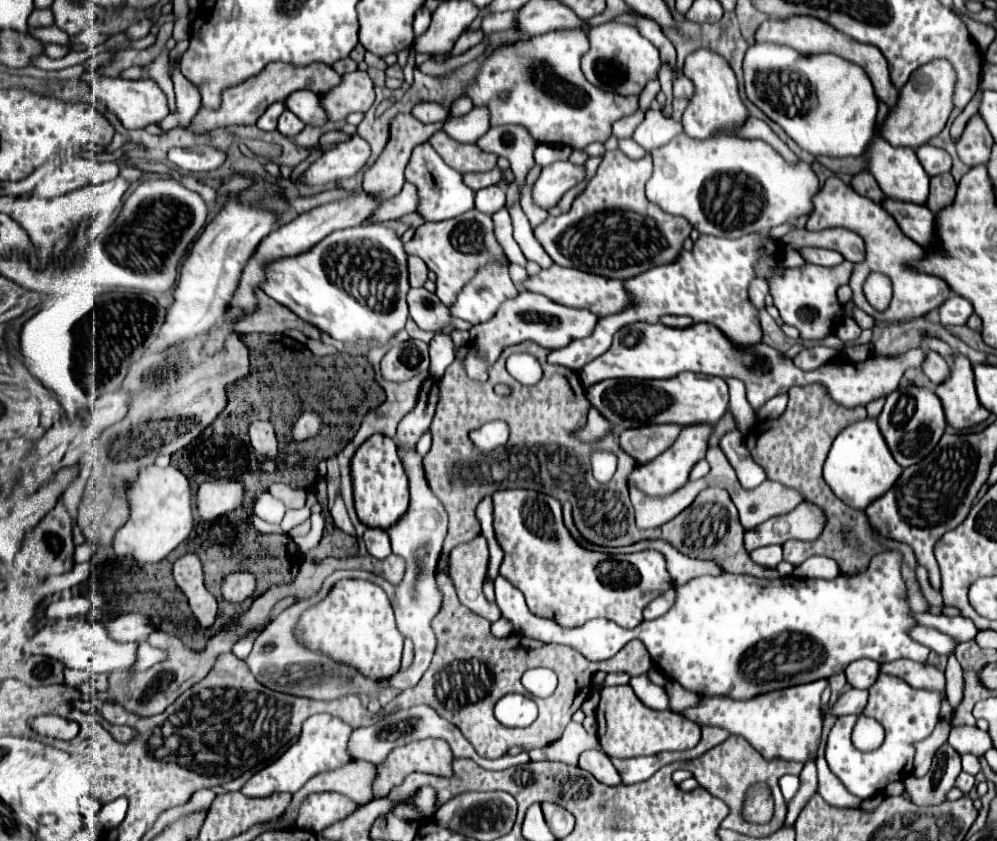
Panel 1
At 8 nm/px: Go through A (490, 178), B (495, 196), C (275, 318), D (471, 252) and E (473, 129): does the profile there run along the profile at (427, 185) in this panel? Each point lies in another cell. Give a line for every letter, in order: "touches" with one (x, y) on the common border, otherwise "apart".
A: touches (467, 184)
B: touches (474, 200)
C: apart
D: touches (449, 218)
E: apart

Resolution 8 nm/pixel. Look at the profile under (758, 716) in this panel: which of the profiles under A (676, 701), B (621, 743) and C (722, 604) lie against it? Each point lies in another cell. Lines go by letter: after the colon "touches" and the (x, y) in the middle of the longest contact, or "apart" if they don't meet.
A: touches (693, 706)
B: touches (691, 719)
C: touches (763, 693)

